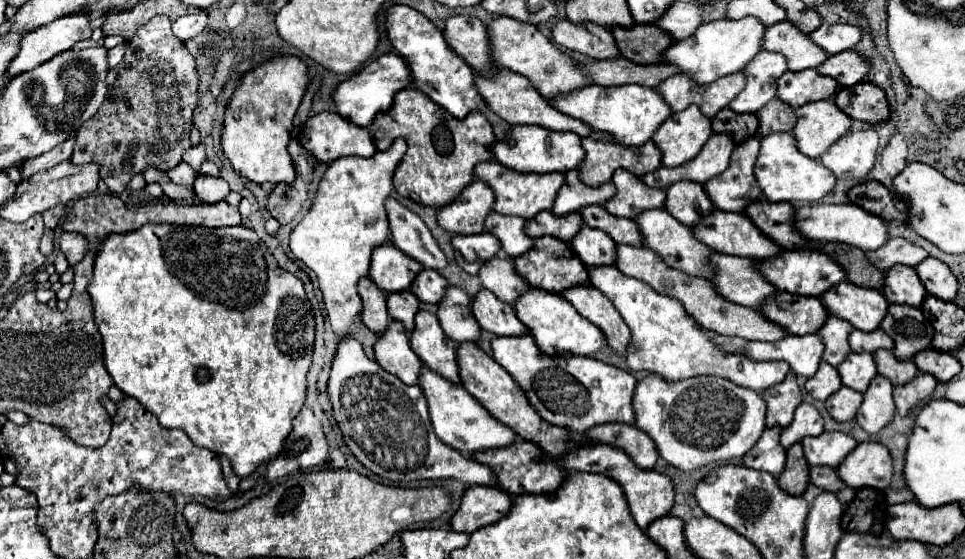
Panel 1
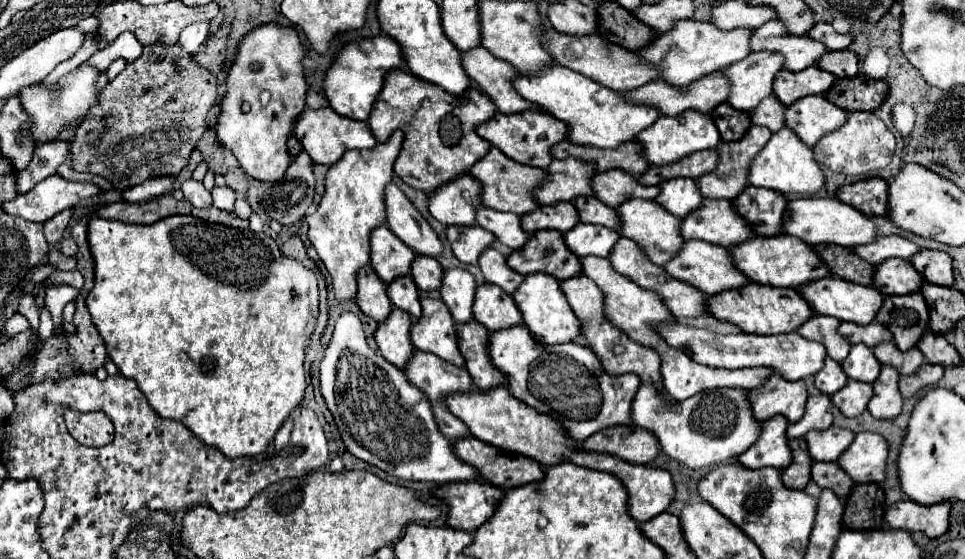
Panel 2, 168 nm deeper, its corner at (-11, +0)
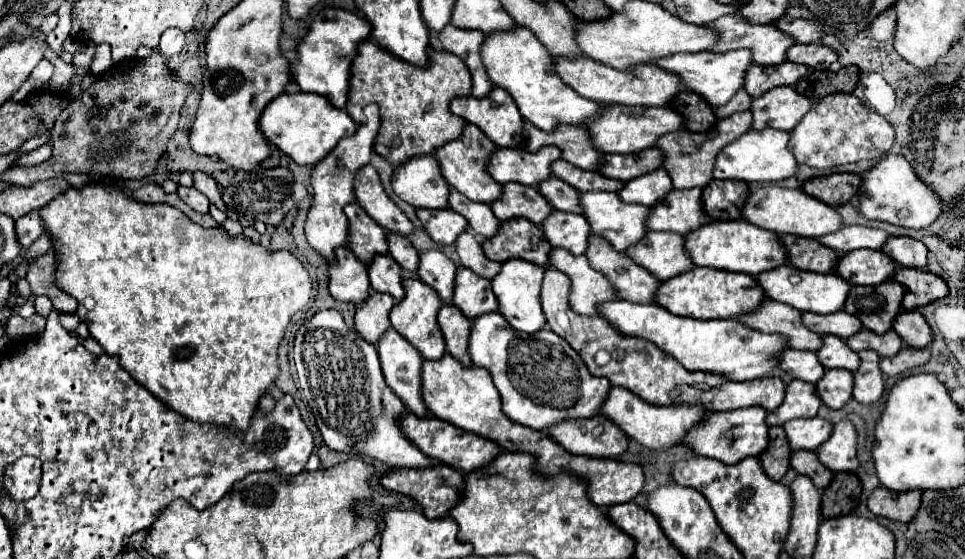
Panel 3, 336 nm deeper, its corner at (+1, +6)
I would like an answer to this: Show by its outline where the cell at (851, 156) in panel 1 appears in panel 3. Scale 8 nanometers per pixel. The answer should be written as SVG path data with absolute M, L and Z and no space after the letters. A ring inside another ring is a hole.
M839 92L817 100L789 136L787 146L799 164L833 168L839 164L883 158L895 142L895 128L885 116L865 106L857 96Z

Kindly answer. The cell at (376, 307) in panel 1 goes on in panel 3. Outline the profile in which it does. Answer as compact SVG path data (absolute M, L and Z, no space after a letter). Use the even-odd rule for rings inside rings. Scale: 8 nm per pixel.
M347 246L335 248L335 260L329 262L329 292L335 300L353 302L357 306L371 294L367 266L359 262Z

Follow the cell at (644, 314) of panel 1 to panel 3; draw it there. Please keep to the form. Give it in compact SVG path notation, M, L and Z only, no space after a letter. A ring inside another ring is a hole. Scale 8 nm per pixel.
M553 248L547 260L547 268L561 270L571 280L569 290L569 306L579 314L595 314L595 306L599 302L609 302L611 298L619 298L609 286L607 278L597 274L585 256L573 256L567 254L567 250Z

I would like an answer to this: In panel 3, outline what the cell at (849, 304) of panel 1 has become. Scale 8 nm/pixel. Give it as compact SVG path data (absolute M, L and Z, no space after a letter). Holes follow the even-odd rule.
M779 266L775 270L767 270L755 276L759 286L763 288L765 296L783 302L787 306L795 306L801 312L815 312L815 314L831 314L843 308L843 300L849 294L849 284L837 274L811 274L805 270L795 270L793 266Z

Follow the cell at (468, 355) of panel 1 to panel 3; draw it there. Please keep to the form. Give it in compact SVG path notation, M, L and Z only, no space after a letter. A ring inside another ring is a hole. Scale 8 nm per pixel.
M449 304L449 306L443 306L439 310L437 322L439 322L439 328L443 332L447 352L451 356L455 356L463 366L471 366L471 358L467 354L469 328L471 328L469 318L465 318L453 304Z

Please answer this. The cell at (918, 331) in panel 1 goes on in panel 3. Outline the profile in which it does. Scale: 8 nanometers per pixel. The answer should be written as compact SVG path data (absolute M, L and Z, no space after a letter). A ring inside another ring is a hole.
M895 280L877 286L851 286L843 310L857 316L875 334L885 334L893 326L895 314L901 312L903 294L903 286Z

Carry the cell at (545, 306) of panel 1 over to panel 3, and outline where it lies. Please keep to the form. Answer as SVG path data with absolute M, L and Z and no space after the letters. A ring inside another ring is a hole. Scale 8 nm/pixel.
M507 260L501 264L499 274L491 280L493 292L499 302L499 314L511 324L511 328L519 332L533 334L535 330L545 326L543 310L539 306L539 290L541 290L541 280L543 280L543 266L535 266L527 260Z

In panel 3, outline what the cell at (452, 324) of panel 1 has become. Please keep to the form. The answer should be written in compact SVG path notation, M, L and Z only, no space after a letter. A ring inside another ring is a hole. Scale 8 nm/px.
M423 250L419 252L419 278L437 290L445 304L451 304L451 294L455 288L455 272L457 266L451 258L447 258L441 250Z

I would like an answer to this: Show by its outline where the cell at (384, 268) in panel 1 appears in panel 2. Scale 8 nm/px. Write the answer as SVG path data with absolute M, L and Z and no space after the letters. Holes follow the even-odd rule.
M379 226L371 232L371 266L385 284L407 276L417 254L407 248L387 226Z

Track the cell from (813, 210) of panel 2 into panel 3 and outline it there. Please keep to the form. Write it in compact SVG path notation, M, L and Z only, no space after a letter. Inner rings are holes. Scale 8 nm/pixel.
M763 186L749 192L747 202L743 204L743 220L771 230L775 234L795 234L807 238L819 238L823 234L831 234L833 230L841 228L841 216L833 206L827 206L821 200L811 198L801 188L779 188L779 186Z

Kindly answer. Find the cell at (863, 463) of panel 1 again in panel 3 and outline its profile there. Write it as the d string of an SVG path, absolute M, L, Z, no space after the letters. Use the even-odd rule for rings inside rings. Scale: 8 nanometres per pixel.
M841 420L833 426L833 432L827 442L823 442L817 450L817 458L831 472L853 472L857 462L857 432L849 420Z

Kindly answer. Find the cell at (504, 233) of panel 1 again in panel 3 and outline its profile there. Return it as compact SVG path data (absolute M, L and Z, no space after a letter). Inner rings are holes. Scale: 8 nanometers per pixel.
M455 188L449 190L449 208L459 212L471 226L471 230L475 230L477 234L489 238L497 232L499 228L499 220L495 218L495 214L491 212L489 204L483 202L471 202L467 196L463 196L461 192L457 192Z

